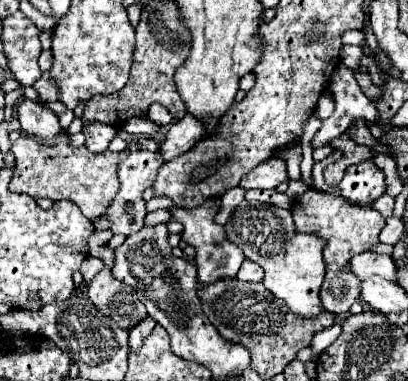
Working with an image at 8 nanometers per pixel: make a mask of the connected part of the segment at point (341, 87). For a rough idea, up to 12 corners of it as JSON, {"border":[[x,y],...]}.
{"border":[[346,66],[330,90],[336,110],[322,120],[312,148],[330,144],[352,120],[374,122],[378,112]]}

